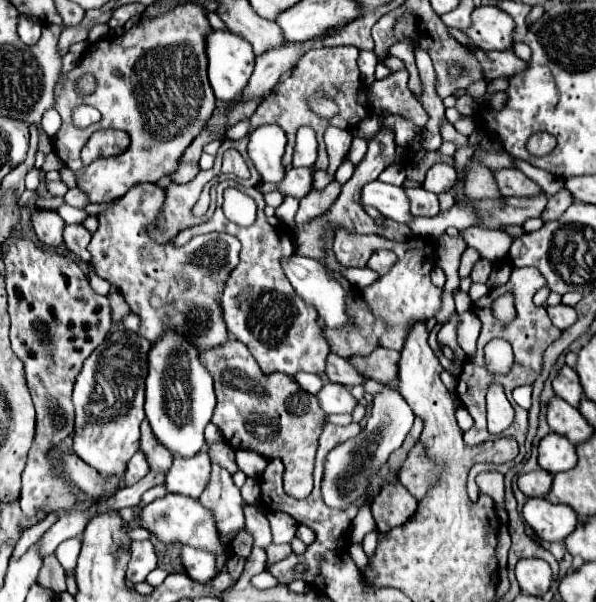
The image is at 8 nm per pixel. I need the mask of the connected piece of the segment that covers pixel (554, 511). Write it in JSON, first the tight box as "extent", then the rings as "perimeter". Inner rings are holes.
{"extent":[523,499,577,541],"perimeter":[[[527,499],[523,507],[527,525],[545,541],[563,541],[577,527],[577,513],[567,505],[555,505],[547,499]]]}

